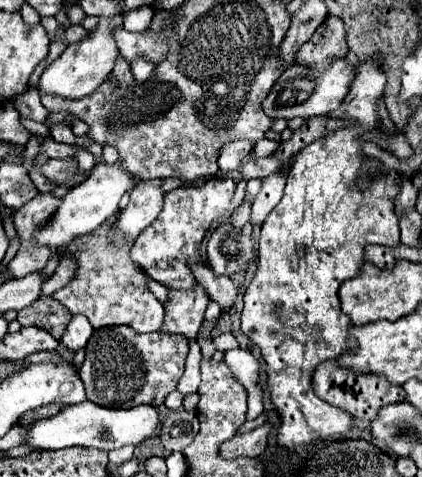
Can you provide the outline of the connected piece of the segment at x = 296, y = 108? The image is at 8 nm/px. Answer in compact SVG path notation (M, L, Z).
M334 59L332 65L324 71L310 71L302 65L292 65L274 83L266 101L262 103L262 109L272 119L292 119L292 117L308 119L314 115L326 115L340 107L344 95L348 93L352 77L354 77L354 67L346 59Z

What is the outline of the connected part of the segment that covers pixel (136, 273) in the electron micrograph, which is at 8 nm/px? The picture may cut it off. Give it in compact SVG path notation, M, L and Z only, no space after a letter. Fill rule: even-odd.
M104 223L98 231L76 239L66 253L74 253L78 257L76 277L61 290L52 294L70 313L82 313L90 319L94 329L108 325L130 325L138 333L158 331L164 319L162 303L148 291L144 271L130 261L128 251L130 245L116 247L110 241L112 227Z

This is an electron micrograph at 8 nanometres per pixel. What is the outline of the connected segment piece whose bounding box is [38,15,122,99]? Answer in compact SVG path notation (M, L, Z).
M122 15L110 17L110 19L100 19L98 29L94 33L90 33L88 39L84 39L80 43L70 43L66 47L66 51L44 69L44 73L38 81L38 91L44 95L56 95L56 97L64 97L64 99L82 99L82 97L94 93L112 73L114 59L118 55L116 43L110 35L110 29L114 29L114 27L122 27Z

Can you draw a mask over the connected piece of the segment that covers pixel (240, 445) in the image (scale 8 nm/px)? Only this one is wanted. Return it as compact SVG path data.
M264 423L248 433L240 433L230 441L220 445L220 453L224 457L258 457L268 443L268 435L272 431L272 423Z

